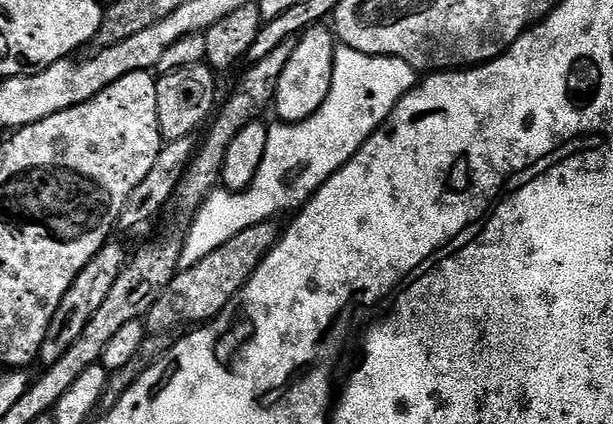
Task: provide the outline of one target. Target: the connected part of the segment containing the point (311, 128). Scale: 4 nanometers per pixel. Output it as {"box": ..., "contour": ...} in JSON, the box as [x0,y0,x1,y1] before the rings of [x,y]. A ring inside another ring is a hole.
{"box":[181,46,418,268],"contour":[[[337,46],[334,73],[326,101],[310,117],[297,123],[277,122],[269,126],[266,153],[254,179],[244,191],[216,189],[191,216],[192,223],[184,235],[181,268],[198,265],[202,257],[210,257],[220,243],[238,237],[250,225],[275,220],[283,211],[295,212],[346,161],[358,153],[360,146],[387,121],[390,113],[418,82],[418,72],[406,61],[389,55],[367,55],[358,49]]]}

